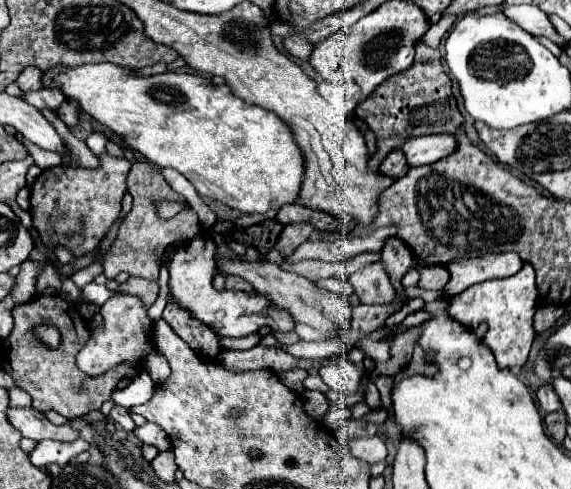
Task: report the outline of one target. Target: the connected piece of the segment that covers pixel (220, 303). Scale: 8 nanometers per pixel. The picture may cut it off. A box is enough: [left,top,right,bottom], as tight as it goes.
[169,235,293,337]

